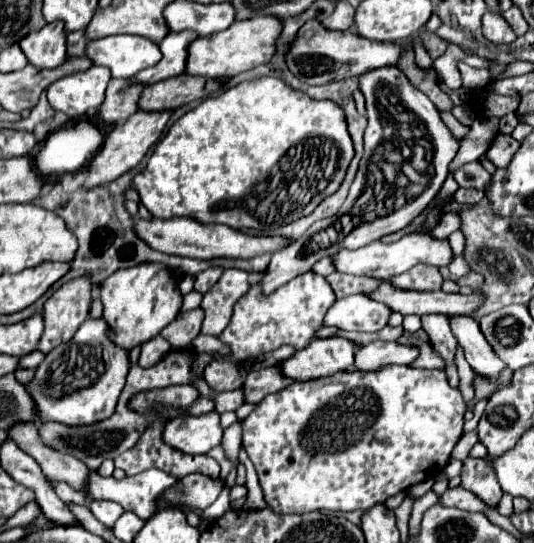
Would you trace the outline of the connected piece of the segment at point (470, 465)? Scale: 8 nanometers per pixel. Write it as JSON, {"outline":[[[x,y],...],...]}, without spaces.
{"outline":[[[466,458],[462,462],[460,478],[462,478],[460,484],[466,490],[470,490],[472,494],[478,494],[478,498],[482,498],[484,504],[498,506],[498,502],[502,498],[502,488],[498,486],[496,474],[494,474],[492,466],[486,460]]]}

